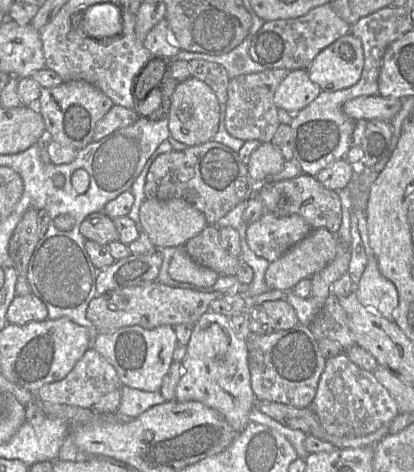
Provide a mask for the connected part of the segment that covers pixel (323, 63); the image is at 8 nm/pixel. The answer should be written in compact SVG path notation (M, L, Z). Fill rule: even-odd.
M351 33L323 49L309 66L312 82L324 91L338 91L356 84L364 67L361 40Z

